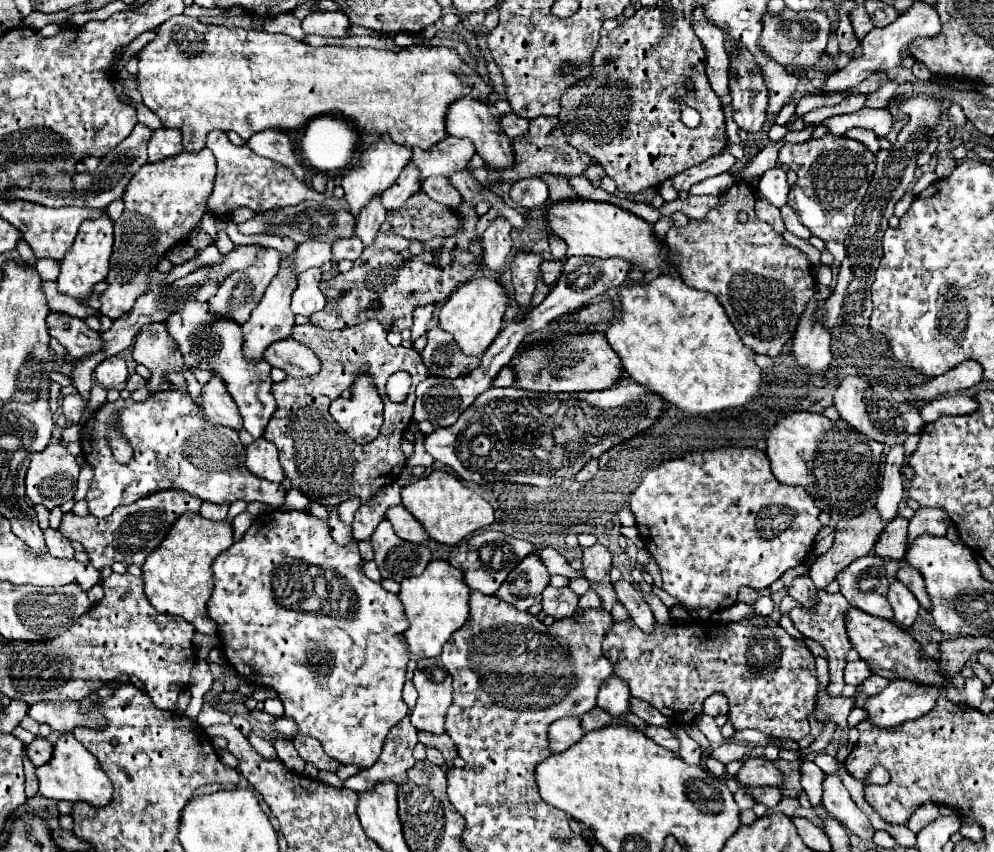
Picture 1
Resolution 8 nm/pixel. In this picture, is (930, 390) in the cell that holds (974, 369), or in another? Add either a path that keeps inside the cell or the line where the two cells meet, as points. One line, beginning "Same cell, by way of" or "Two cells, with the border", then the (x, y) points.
Same cell, by way of (953, 375)

